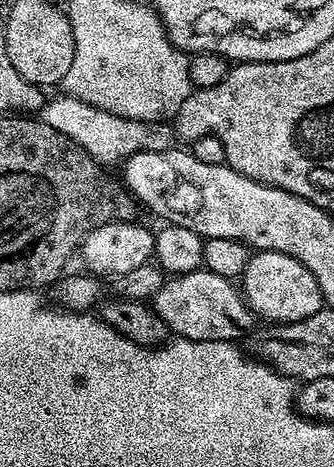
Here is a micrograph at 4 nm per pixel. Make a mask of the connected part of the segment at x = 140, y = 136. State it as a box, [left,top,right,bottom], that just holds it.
[41,93,173,165]

